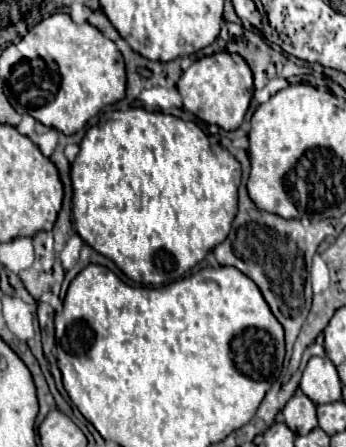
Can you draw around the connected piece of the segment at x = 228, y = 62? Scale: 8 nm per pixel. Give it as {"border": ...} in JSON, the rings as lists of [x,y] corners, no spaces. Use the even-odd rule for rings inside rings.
{"border":[[[216,52],[212,56],[196,60],[186,72],[182,72],[178,80],[178,92],[182,96],[184,108],[198,116],[202,122],[216,124],[224,130],[236,130],[242,124],[254,94],[252,72],[242,56],[230,52]]]}

